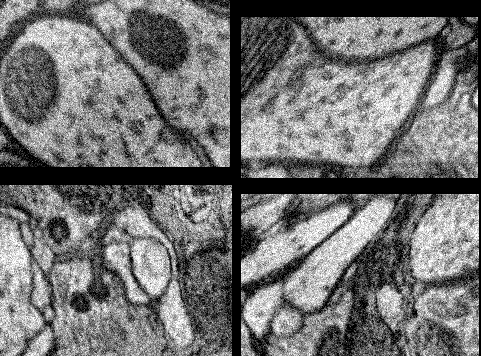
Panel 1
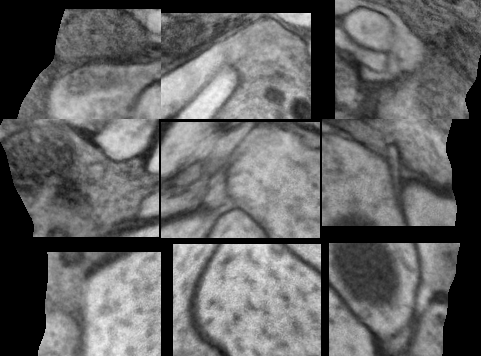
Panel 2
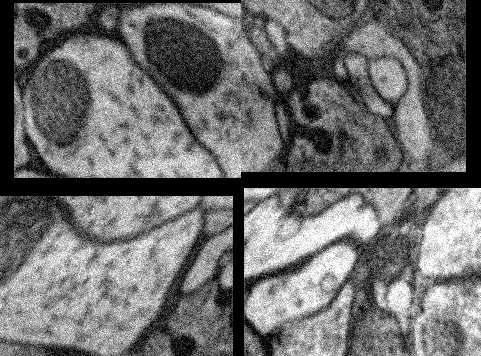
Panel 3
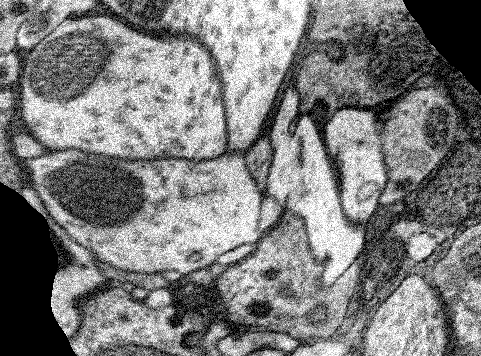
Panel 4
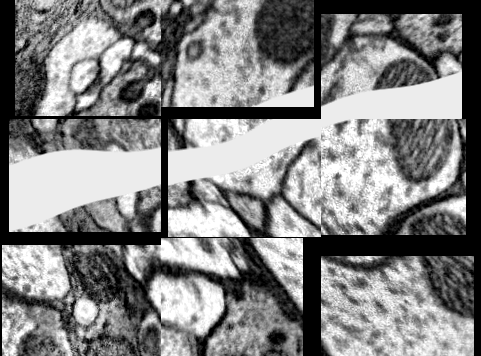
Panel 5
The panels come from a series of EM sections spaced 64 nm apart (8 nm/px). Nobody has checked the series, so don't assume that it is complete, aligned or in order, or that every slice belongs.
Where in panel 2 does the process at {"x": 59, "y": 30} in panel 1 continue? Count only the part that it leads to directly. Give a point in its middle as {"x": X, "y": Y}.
{"x": 264, "y": 309}

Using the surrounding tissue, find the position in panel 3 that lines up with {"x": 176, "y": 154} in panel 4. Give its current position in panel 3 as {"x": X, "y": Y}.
{"x": 197, "y": 142}

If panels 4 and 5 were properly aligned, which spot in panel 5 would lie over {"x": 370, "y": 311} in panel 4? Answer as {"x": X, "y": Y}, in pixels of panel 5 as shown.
{"x": 72, "y": 226}

